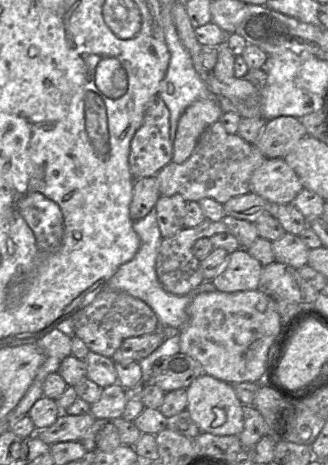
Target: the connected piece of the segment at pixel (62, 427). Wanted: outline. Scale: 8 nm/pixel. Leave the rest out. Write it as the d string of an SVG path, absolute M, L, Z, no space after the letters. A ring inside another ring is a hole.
M62 412L51 426L37 429L34 436L49 446L60 442L81 442L95 420L90 412L82 415L68 415Z

